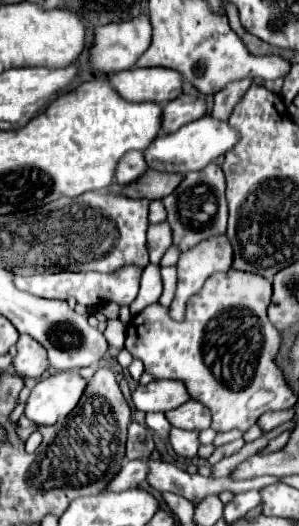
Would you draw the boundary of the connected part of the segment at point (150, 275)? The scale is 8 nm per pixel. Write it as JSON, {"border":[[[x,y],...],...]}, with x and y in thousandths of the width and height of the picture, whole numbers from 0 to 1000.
{"border":[[[492,502],[492,510],[478,513],[472,551],[465,551],[458,567],[445,570],[445,578],[431,582],[445,601],[465,597],[485,582],[532,570],[532,563],[538,563],[538,521],[532,521],[532,513],[538,513],[532,502]]]}

